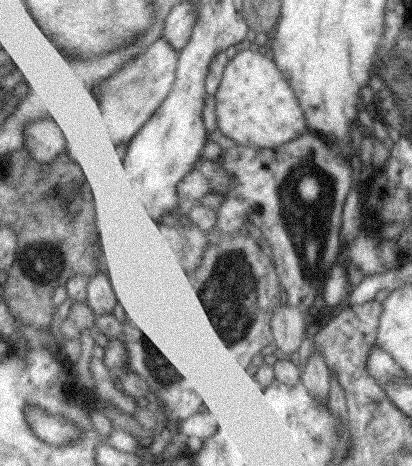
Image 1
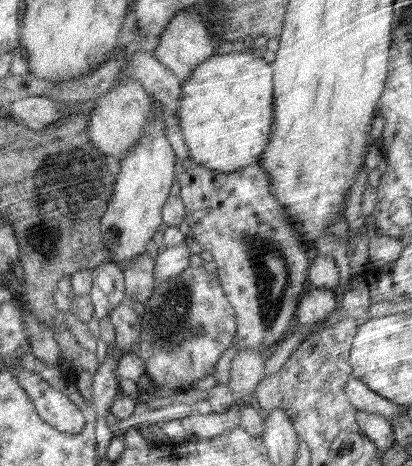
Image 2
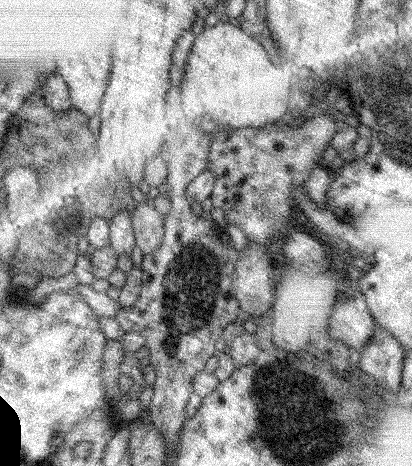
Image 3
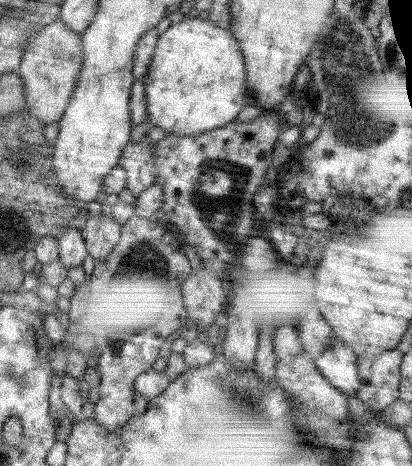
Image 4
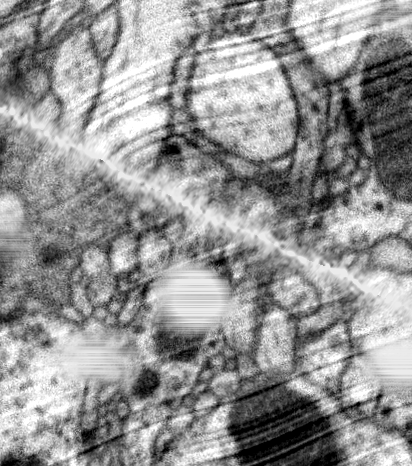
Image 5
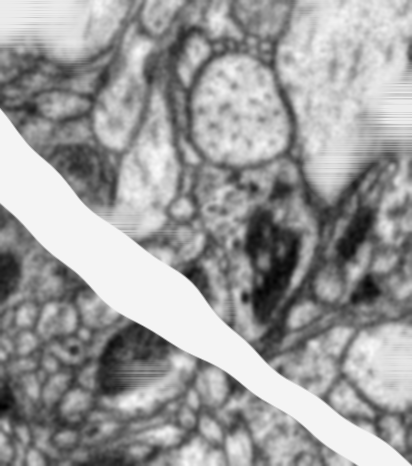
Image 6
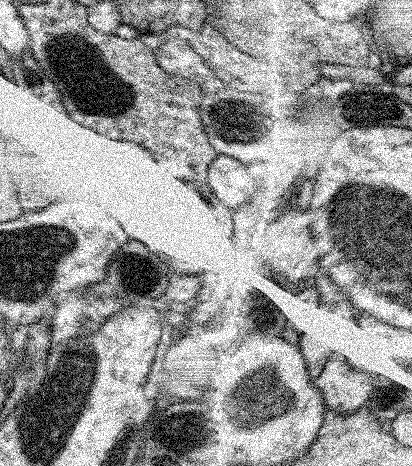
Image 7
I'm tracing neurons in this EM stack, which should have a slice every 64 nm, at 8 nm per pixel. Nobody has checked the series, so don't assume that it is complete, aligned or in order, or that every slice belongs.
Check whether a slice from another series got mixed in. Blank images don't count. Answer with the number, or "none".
7

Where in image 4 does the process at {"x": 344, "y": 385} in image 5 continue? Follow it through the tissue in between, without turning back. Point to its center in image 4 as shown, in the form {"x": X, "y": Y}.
{"x": 338, "y": 364}

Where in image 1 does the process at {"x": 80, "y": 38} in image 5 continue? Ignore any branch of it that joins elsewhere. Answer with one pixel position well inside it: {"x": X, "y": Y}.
{"x": 140, "y": 87}

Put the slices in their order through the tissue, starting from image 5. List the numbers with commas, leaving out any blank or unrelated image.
5, 3, 4, 1, 6, 2

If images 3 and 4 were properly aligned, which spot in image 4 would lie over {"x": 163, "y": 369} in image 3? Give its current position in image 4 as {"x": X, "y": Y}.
{"x": 107, "y": 374}

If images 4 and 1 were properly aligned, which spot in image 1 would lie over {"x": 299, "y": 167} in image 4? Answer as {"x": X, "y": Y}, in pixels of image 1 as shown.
{"x": 380, "y": 180}

